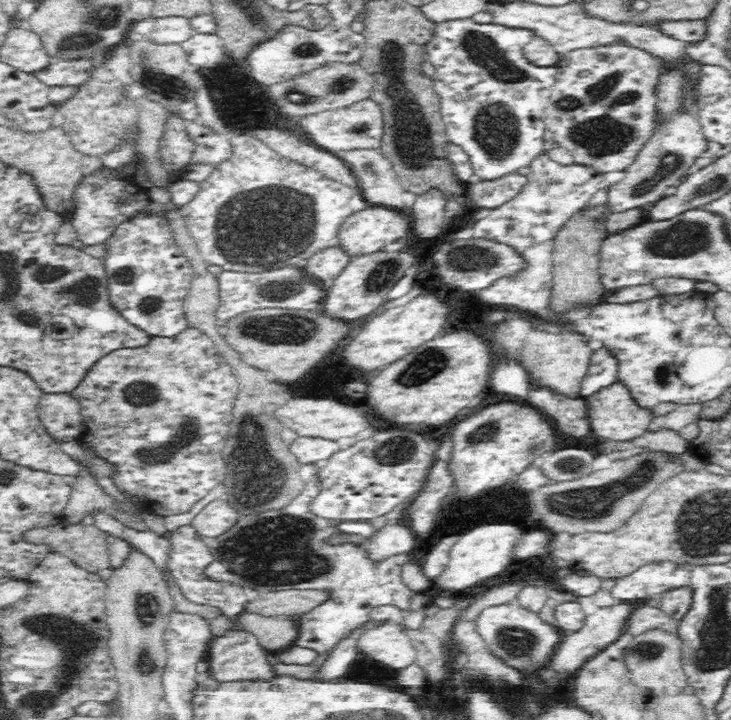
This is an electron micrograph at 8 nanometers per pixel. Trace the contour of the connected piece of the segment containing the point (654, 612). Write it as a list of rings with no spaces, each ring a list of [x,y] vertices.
[[[636,606],[631,610],[625,624],[626,632],[622,634],[626,635],[627,638],[642,636],[649,630],[664,630],[672,634],[676,630],[676,624],[678,621],[670,619],[656,607]]]

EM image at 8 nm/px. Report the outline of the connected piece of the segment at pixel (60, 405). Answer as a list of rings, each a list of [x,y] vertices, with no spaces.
[[[43,393],[38,403],[38,414],[46,433],[63,442],[75,442],[80,434],[81,404],[69,393]]]

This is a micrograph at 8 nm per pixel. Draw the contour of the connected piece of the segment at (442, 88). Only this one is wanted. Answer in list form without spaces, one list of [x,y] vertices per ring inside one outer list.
[[[466,19],[464,21],[454,21],[447,24],[440,24],[437,26],[437,31],[433,36],[433,39],[429,43],[425,44],[425,52],[428,53],[429,61],[434,65],[434,90],[436,94],[440,96],[440,108],[439,114],[442,120],[444,120],[443,128],[444,134],[447,136],[447,142],[453,144],[456,147],[462,148],[467,154],[467,158],[470,161],[471,179],[469,183],[489,183],[493,180],[505,178],[508,175],[518,175],[520,168],[532,167],[532,164],[541,158],[548,149],[546,145],[546,106],[548,106],[548,100],[552,100],[550,92],[553,90],[553,84],[557,79],[557,69],[550,67],[540,67],[532,64],[527,58],[524,57],[524,46],[530,42],[533,32],[530,30],[524,30],[520,28],[508,28],[506,26],[492,24],[475,24],[472,19]]]

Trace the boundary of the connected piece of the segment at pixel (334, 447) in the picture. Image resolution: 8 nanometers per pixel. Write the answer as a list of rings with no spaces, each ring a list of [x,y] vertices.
[[[297,437],[288,445],[288,450],[296,456],[295,462],[298,467],[302,464],[316,464],[319,460],[327,460],[343,446],[344,443],[328,439]]]

